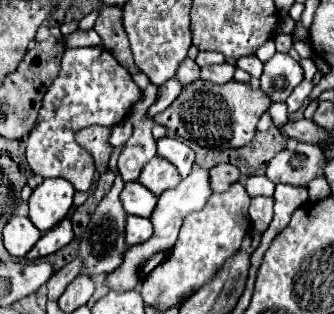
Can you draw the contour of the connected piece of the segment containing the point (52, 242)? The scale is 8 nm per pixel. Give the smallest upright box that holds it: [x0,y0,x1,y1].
[26,218,74,260]

